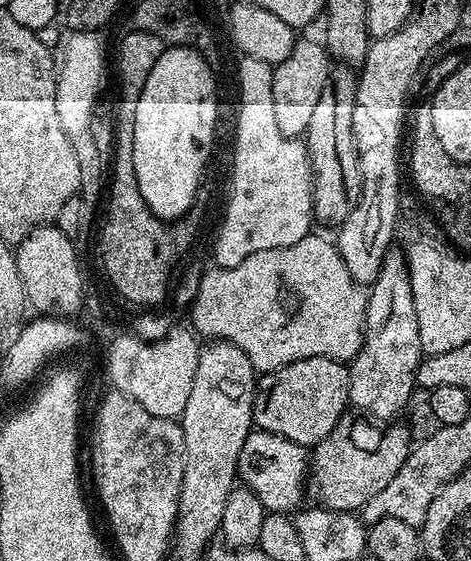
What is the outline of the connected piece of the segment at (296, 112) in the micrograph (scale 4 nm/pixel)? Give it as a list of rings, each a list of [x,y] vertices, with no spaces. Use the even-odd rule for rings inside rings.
[[[297,41],[290,56],[272,66],[274,116],[278,128],[282,128],[282,132],[288,138],[307,135],[311,116],[318,105],[318,96],[322,96],[322,88],[328,79],[330,55],[319,41],[316,42]]]

